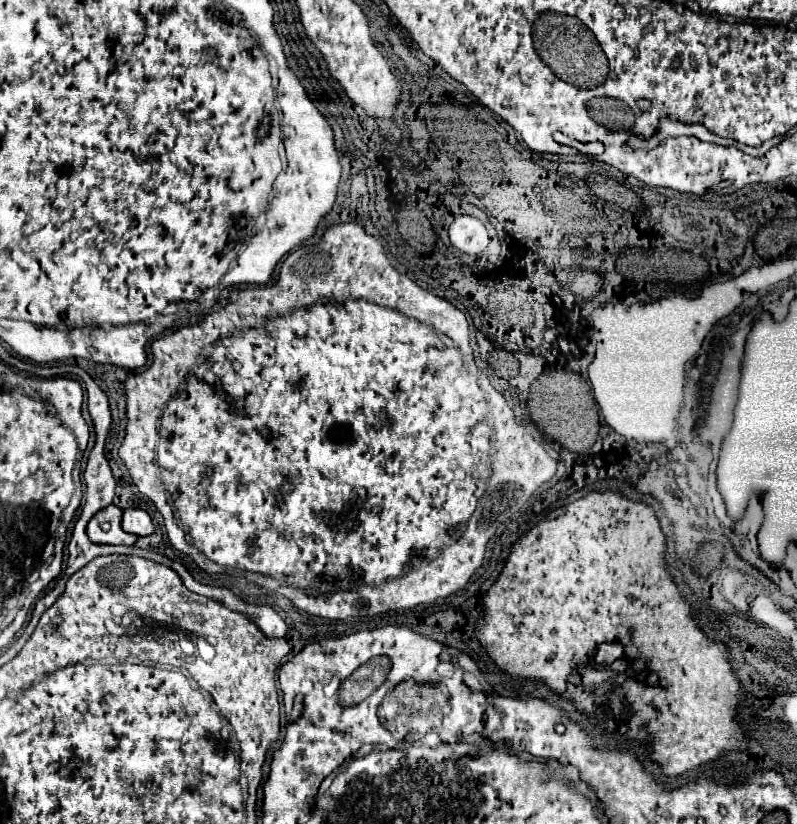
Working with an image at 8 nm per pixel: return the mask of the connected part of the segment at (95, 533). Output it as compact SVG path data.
M108 505L102 511L98 511L86 527L88 537L94 543L108 543L108 545L134 545L136 543L136 535L134 533L126 533L120 525L120 517L122 517L122 509L118 509L116 505Z

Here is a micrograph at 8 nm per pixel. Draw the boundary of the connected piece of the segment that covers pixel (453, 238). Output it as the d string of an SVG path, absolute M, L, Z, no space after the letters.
M470 215L456 217L448 229L449 240L462 253L480 253L488 245L484 223Z

